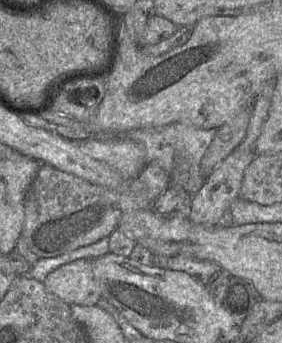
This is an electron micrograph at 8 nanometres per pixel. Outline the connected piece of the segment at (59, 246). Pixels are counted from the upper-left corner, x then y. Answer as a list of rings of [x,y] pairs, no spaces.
[[[150,161],[134,179],[126,179],[116,189],[91,183],[75,175],[41,164],[24,200],[24,224],[21,237],[39,258],[52,258],[109,237],[127,212],[150,209],[153,201],[170,186],[170,174],[157,162]]]

